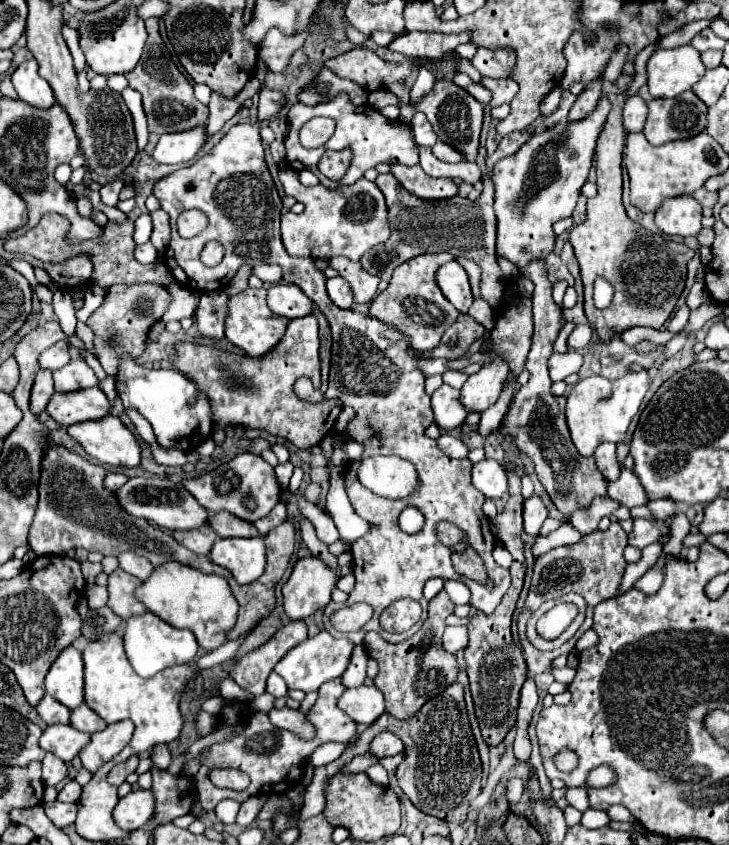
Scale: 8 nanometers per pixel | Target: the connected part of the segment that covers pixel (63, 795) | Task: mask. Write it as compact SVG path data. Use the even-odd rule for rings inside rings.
M75 780L69 781L59 792L57 800L61 802L75 803L81 795L82 786Z

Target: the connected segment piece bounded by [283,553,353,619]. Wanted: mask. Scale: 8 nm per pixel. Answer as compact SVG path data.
M343 553L339 557L339 569L331 569L327 563L323 563L321 559L309 555L309 557L303 557L295 563L295 569L289 577L289 581L283 585L283 607L285 607L285 613L291 617L291 619L305 619L309 615L313 615L315 611L319 609L325 609L325 605L331 601L331 591L335 589L339 577L347 575L353 571L353 559L349 553Z

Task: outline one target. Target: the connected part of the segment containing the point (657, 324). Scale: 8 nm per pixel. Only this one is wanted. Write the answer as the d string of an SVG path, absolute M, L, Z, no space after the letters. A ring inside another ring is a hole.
M610 93L606 97L611 102L612 109L597 139L597 149L595 149L597 195L587 201L585 223L575 225L569 233L569 241L581 265L581 279L585 287L585 315L603 343L609 343L615 333L619 335L631 327L661 329L661 325L673 313L677 299L685 287L687 261L695 255L693 249L689 249L687 245L667 239L661 233L653 233L627 217L621 201L623 193L621 159L625 145L621 109L625 97L622 93ZM597 277L603 277L613 285L613 301L605 309L597 309L593 303L593 283Z

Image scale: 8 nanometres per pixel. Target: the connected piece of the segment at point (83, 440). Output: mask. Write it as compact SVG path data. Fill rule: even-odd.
M111 415L101 423L77 423L69 427L69 433L97 463L111 467L141 465L141 441L119 417Z

